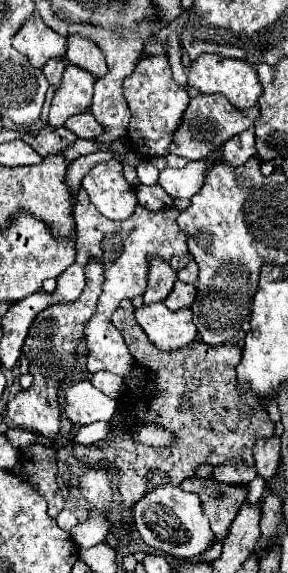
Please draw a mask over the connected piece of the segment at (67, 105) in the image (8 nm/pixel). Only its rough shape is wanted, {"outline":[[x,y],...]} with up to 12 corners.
{"outline":[[65,66],[51,100],[49,124],[89,112],[95,78]]}

